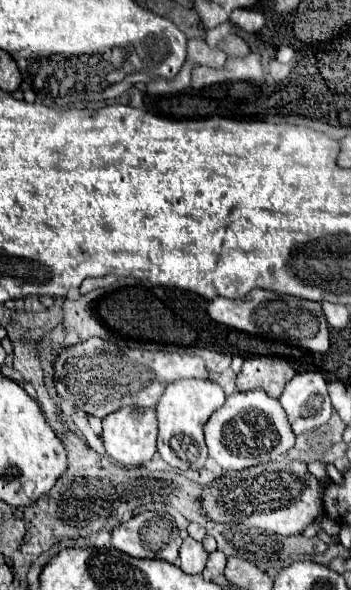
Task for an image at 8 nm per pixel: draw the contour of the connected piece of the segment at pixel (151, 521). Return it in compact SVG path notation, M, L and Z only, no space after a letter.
M140 512L132 516L128 522L122 522L112 530L112 546L120 552L134 556L134 558L146 558L146 560L166 560L170 564L178 564L178 550L180 550L182 538L178 534L176 522L172 516L158 516L156 512Z

